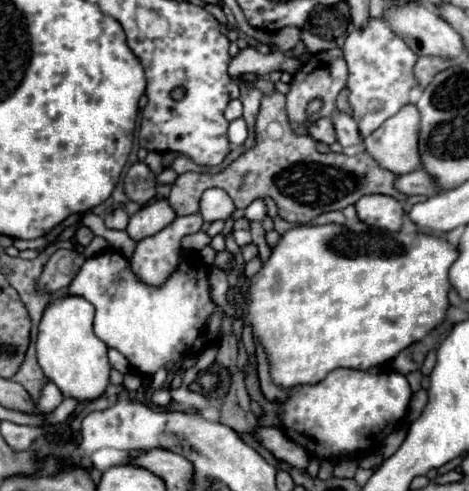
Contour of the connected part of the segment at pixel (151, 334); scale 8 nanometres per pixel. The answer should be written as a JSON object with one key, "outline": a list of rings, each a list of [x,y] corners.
{"outline":[[[103,252],[85,260],[67,292],[83,296],[95,306],[95,334],[109,348],[117,348],[143,376],[155,374],[161,366],[171,370],[173,362],[189,350],[199,352],[201,336],[207,340],[221,336],[221,308],[211,298],[207,268],[205,264],[201,268],[197,258],[187,258],[163,288],[153,288],[135,278],[119,252]]]}

